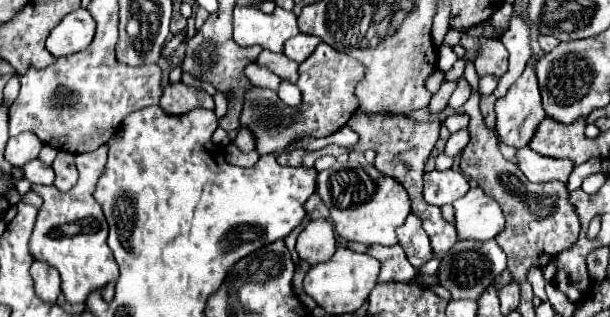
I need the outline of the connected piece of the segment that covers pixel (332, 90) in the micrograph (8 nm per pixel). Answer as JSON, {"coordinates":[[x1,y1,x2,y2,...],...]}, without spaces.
{"coordinates":[[320,43,316,51,300,65,300,79,298,87,302,91,302,109,294,111,286,107,278,95,270,89,260,89,254,87,244,95,244,109,240,115,242,127,248,127,258,143,256,151,260,155,264,153,280,153,286,147,290,147,292,141,300,139,302,135,312,135,312,137,328,137,340,127,348,123,348,119,354,115,358,109,358,97,354,93,356,85,362,81,366,67,358,63,358,59,340,53,332,49,326,43]]}

